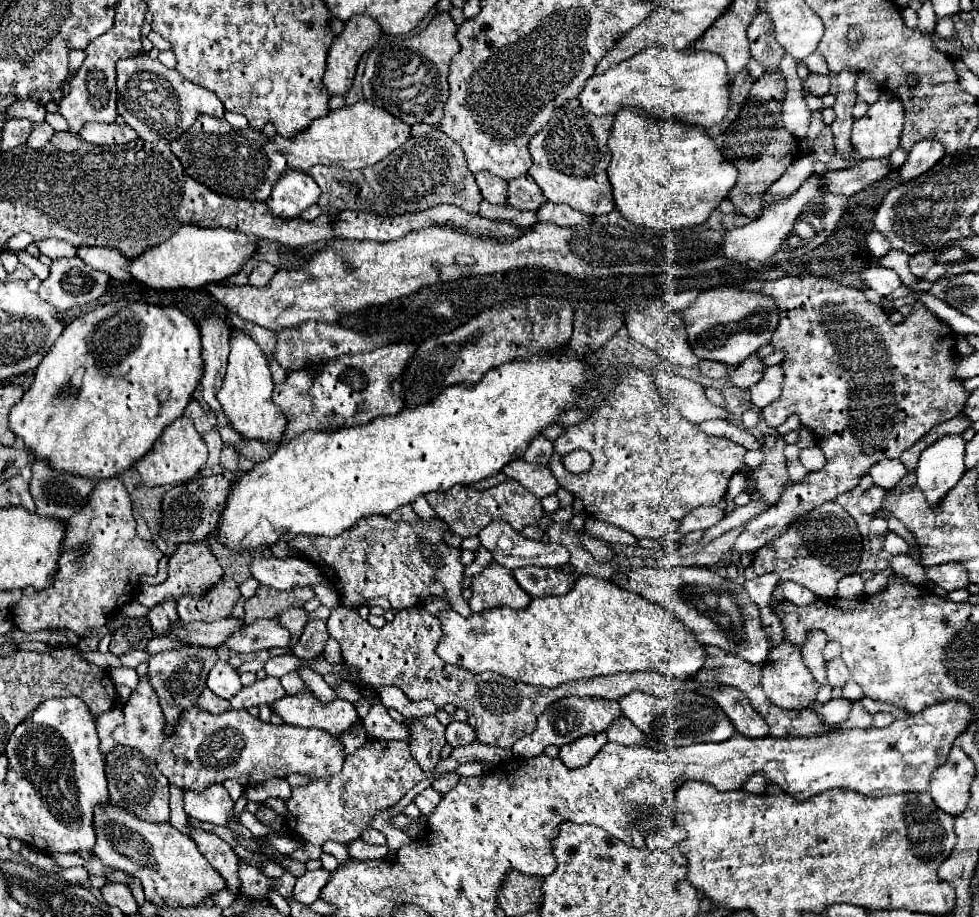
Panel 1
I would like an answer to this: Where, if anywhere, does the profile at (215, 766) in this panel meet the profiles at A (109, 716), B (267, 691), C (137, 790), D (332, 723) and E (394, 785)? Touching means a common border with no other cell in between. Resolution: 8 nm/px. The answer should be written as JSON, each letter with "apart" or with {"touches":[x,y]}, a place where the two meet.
{"A":{"touches":[117,726]},"B":{"touches":[239,708]},"C":{"touches":[148,758]},"D":{"touches":[311,727]},"E":{"touches":[333,774]}}

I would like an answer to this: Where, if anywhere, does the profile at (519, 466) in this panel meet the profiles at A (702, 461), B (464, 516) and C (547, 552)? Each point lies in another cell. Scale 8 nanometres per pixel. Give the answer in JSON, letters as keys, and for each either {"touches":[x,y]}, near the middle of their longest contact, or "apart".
{"A":{"touches":[553,474]},"B":{"touches":[524,487]},"C":"apart"}

